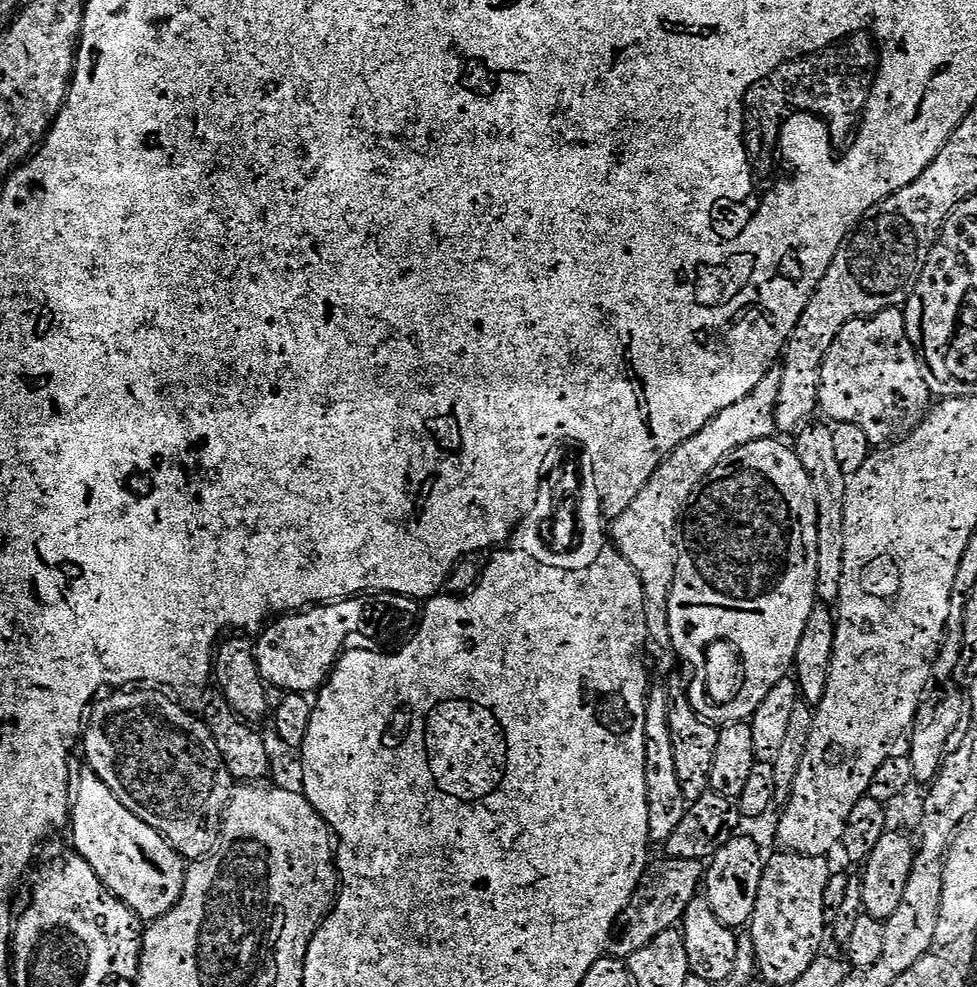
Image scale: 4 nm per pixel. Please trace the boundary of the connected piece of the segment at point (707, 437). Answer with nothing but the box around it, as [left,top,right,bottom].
[674,370,780,488]

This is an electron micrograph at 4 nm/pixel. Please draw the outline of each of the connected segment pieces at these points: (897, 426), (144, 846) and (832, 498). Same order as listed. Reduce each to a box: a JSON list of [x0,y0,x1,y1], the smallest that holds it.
[[818,308,934,450],[70,770,186,922],[794,424,850,602]]

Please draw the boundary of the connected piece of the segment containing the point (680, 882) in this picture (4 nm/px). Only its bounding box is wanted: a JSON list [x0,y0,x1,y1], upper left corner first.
[611,858,697,959]

